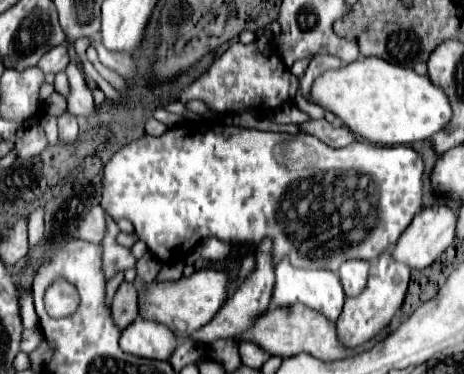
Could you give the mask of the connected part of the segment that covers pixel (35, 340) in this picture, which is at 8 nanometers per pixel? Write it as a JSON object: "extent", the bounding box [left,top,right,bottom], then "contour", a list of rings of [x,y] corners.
{"extent":[21,330,43,354],"contour":[[[25,330],[25,332],[23,332],[21,350],[29,354],[29,352],[33,352],[33,350],[41,344],[41,340],[43,340],[43,334],[41,334],[39,330]]]}

